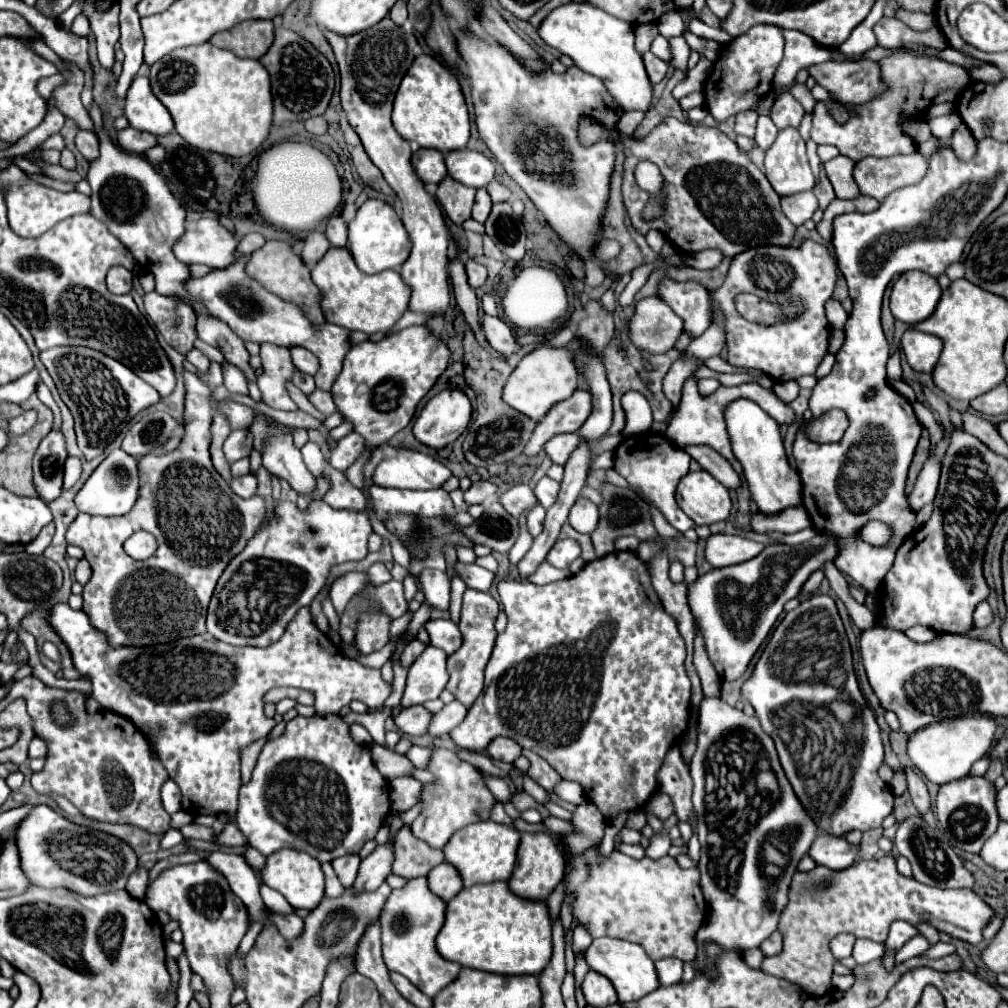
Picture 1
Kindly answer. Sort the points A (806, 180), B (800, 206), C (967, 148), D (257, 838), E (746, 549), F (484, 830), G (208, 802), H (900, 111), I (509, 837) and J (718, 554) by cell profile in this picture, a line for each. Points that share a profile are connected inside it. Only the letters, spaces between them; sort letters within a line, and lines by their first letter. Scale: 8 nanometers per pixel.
A
B
C
D
E J
F I
G
H

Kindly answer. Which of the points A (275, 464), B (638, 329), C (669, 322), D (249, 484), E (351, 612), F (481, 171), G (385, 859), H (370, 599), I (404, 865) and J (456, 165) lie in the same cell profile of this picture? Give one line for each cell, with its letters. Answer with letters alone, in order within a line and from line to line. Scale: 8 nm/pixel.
A
B C
D
E H
F J
G
I

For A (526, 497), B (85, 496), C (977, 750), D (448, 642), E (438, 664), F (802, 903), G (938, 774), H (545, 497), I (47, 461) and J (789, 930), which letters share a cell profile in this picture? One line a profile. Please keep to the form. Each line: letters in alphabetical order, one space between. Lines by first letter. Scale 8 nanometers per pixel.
A
B
C G
D
E
F J
H
I

